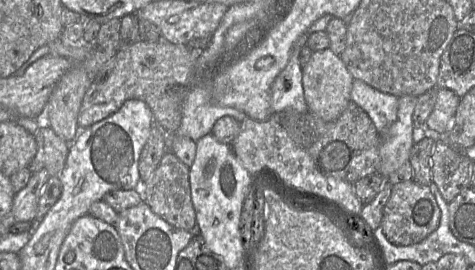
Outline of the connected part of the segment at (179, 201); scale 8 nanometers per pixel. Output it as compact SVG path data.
M171 151L164 154L158 167L140 189L143 200L151 210L172 226L190 231L197 224L191 197L190 168Z

